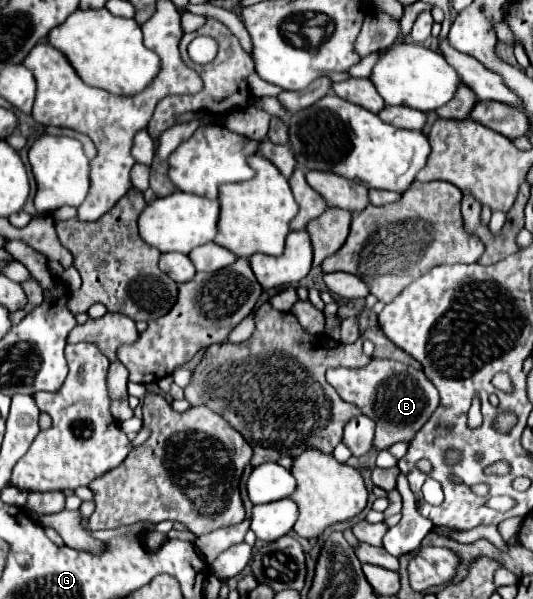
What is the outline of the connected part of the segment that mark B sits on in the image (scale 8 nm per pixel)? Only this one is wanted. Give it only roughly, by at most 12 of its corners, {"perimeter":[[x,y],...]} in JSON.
{"perimeter":[[388,358],[330,368],[376,422],[376,450],[412,440],[440,404],[422,370]]}

